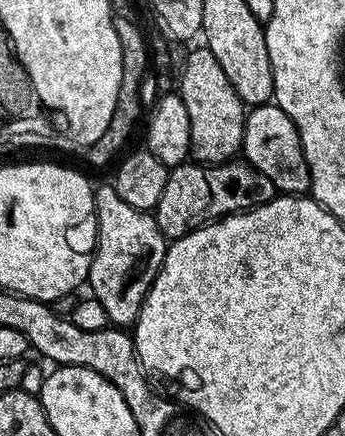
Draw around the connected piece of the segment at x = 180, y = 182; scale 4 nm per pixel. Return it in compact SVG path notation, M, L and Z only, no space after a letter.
M189 160L171 167L168 171L166 188L158 200L154 217L165 239L175 240L186 236L199 226L207 226L216 219L251 210L261 202L269 202L278 192L270 180L266 180L255 168L244 160L229 160L215 164L197 164Z

